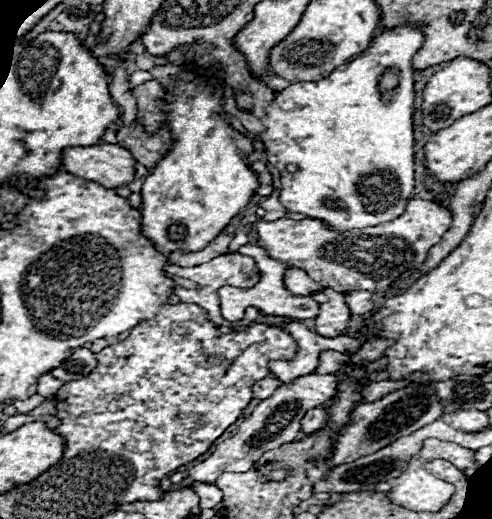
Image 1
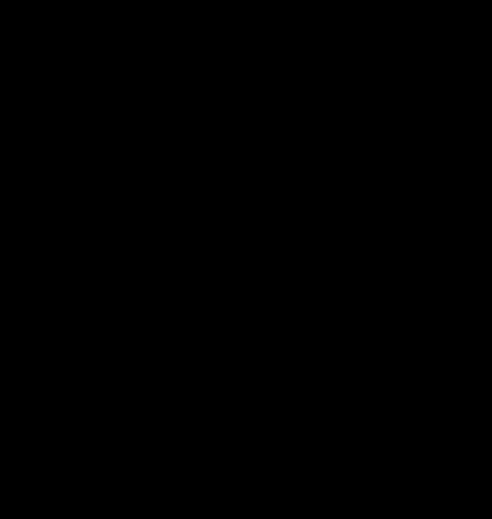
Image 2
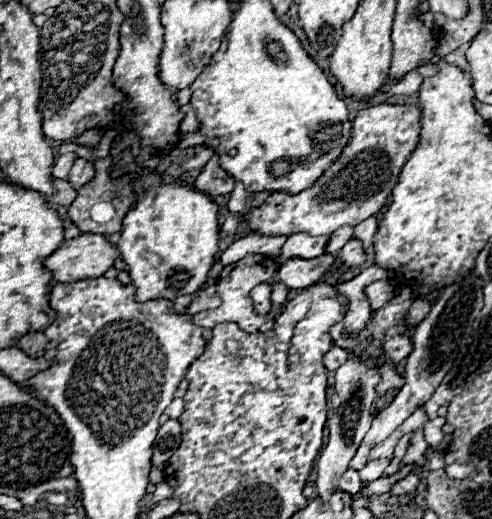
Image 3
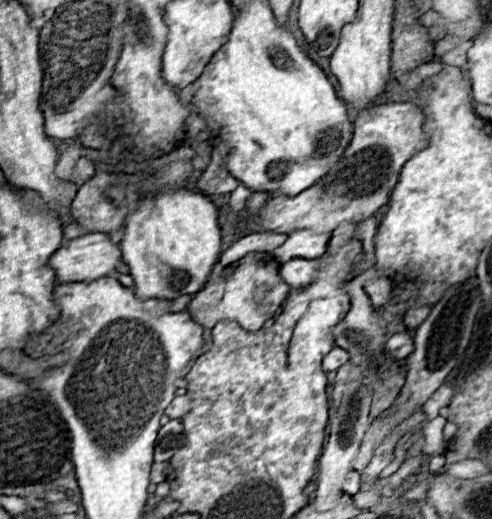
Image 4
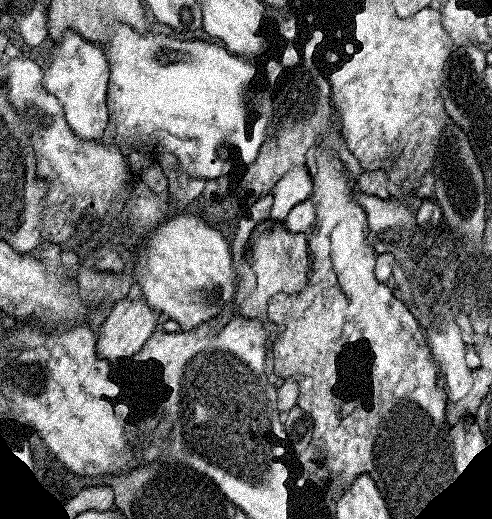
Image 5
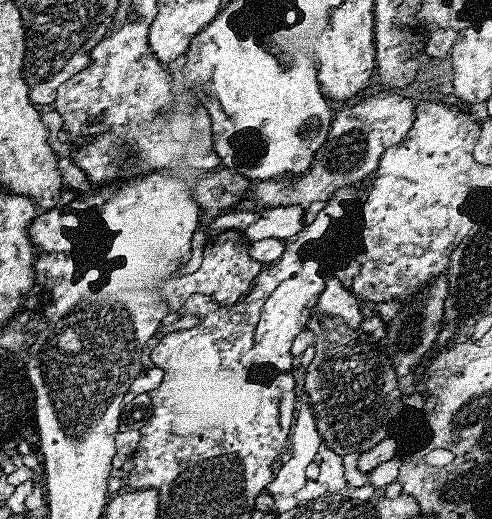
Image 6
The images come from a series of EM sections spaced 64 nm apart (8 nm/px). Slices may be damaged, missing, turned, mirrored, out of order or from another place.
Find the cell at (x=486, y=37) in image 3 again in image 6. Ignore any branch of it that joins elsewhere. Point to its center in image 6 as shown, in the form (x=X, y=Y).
(x=482, y=53)

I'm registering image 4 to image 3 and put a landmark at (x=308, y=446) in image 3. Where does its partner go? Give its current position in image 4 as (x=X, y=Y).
(x=308, y=446)

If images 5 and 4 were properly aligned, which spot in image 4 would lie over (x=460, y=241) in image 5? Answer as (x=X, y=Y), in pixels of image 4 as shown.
(x=411, y=384)

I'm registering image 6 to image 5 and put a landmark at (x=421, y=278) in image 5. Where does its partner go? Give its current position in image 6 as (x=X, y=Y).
(x=324, y=374)

